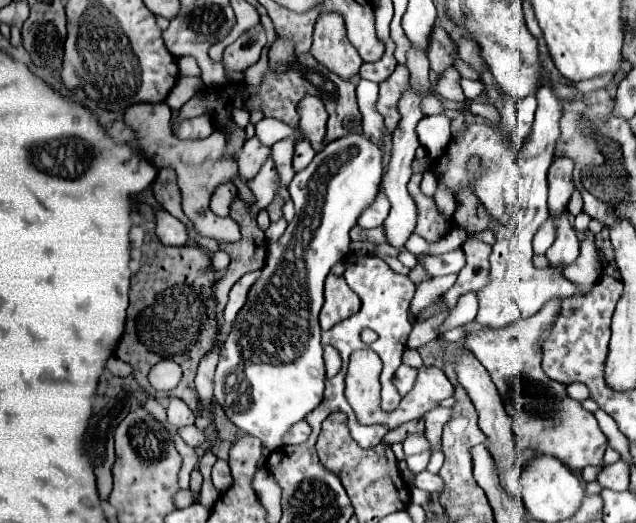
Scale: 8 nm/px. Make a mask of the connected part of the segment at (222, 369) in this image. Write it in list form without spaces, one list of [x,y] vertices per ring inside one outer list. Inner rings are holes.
[[[348,135],[348,137],[342,137],[342,139],[336,139],[332,143],[328,143],[320,153],[316,153],[316,157],[312,159],[312,163],[298,171],[288,187],[290,191],[290,197],[294,199],[294,205],[296,205],[296,217],[288,223],[284,235],[276,241],[276,243],[268,243],[268,249],[266,249],[266,265],[262,267],[260,271],[260,277],[258,277],[258,283],[254,283],[250,287],[250,293],[248,293],[248,299],[246,299],[246,305],[238,311],[238,317],[234,319],[232,323],[232,331],[226,335],[226,341],[222,343],[222,349],[220,349],[220,361],[218,361],[218,367],[216,367],[216,375],[214,375],[214,399],[216,403],[224,409],[226,417],[242,431],[242,433],[248,433],[248,435],[254,435],[258,437],[270,451],[278,449],[282,445],[282,437],[284,433],[290,429],[290,425],[302,421],[312,409],[316,409],[316,405],[322,401],[324,397],[324,381],[326,381],[326,371],[324,371],[324,361],[322,361],[322,345],[320,345],[320,325],[318,325],[318,313],[322,309],[322,303],[324,303],[324,279],[326,275],[330,273],[330,267],[344,259],[348,255],[348,245],[350,245],[350,237],[348,237],[348,231],[356,225],[358,217],[362,215],[362,209],[366,209],[366,205],[372,205],[372,201],[376,199],[378,195],[378,187],[380,187],[380,181],[382,181],[382,157],[384,153],[378,149],[376,143],[372,143],[368,137],[364,135]]]

